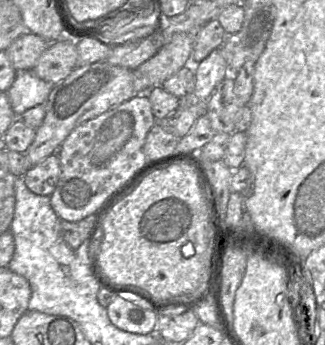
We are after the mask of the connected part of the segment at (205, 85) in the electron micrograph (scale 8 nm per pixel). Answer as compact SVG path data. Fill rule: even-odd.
M220 48L214 49L195 69L193 93L200 100L207 100L217 85L228 76L229 72Z

